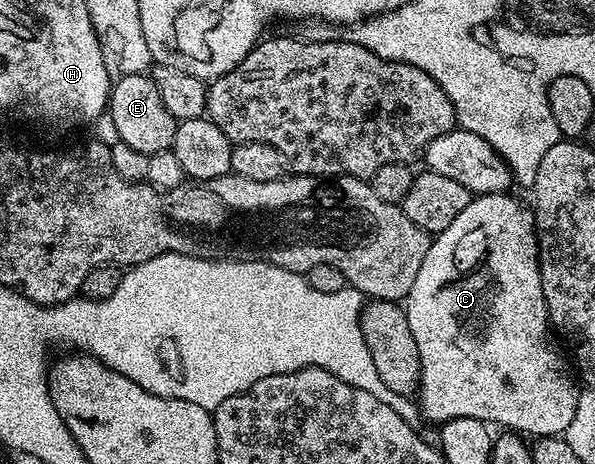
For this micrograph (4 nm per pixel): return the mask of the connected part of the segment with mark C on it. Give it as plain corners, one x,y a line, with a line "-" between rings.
506,192
503,194
478,194
476,196
470,197
467,208
463,208
463,212
459,212
459,216
455,216
455,220
451,220
451,224
447,224
447,228
443,228
443,232
439,232
430,241
429,247
427,248
427,256
423,256
423,264
419,268
419,276
415,276
415,284
411,284
411,292
409,295
403,299
403,309
405,315
407,316
407,324
411,324
411,332
415,336
415,340
419,344
419,360
421,361
421,384
419,387
419,405
421,408
422,415
426,419
429,418
436,424
444,424
447,422
454,422
457,418
477,418
481,422
486,424
494,424
501,418
501,413
504,410
517,410
517,426
516,429
520,431
522,435
536,436
537,438
551,438
554,436
564,435
568,426
571,424
571,420
575,417
575,410
577,404
577,398
579,393
579,382
575,377
574,371
571,369
570,363
564,362
561,359
561,354
559,351
553,347
554,339
551,337
551,327
549,324
549,309
545,303
545,297
543,296
543,280
541,279
541,264
539,261
539,255
537,253
537,223
533,221
533,212
528,205
525,206
517,198
512,198
512,193

